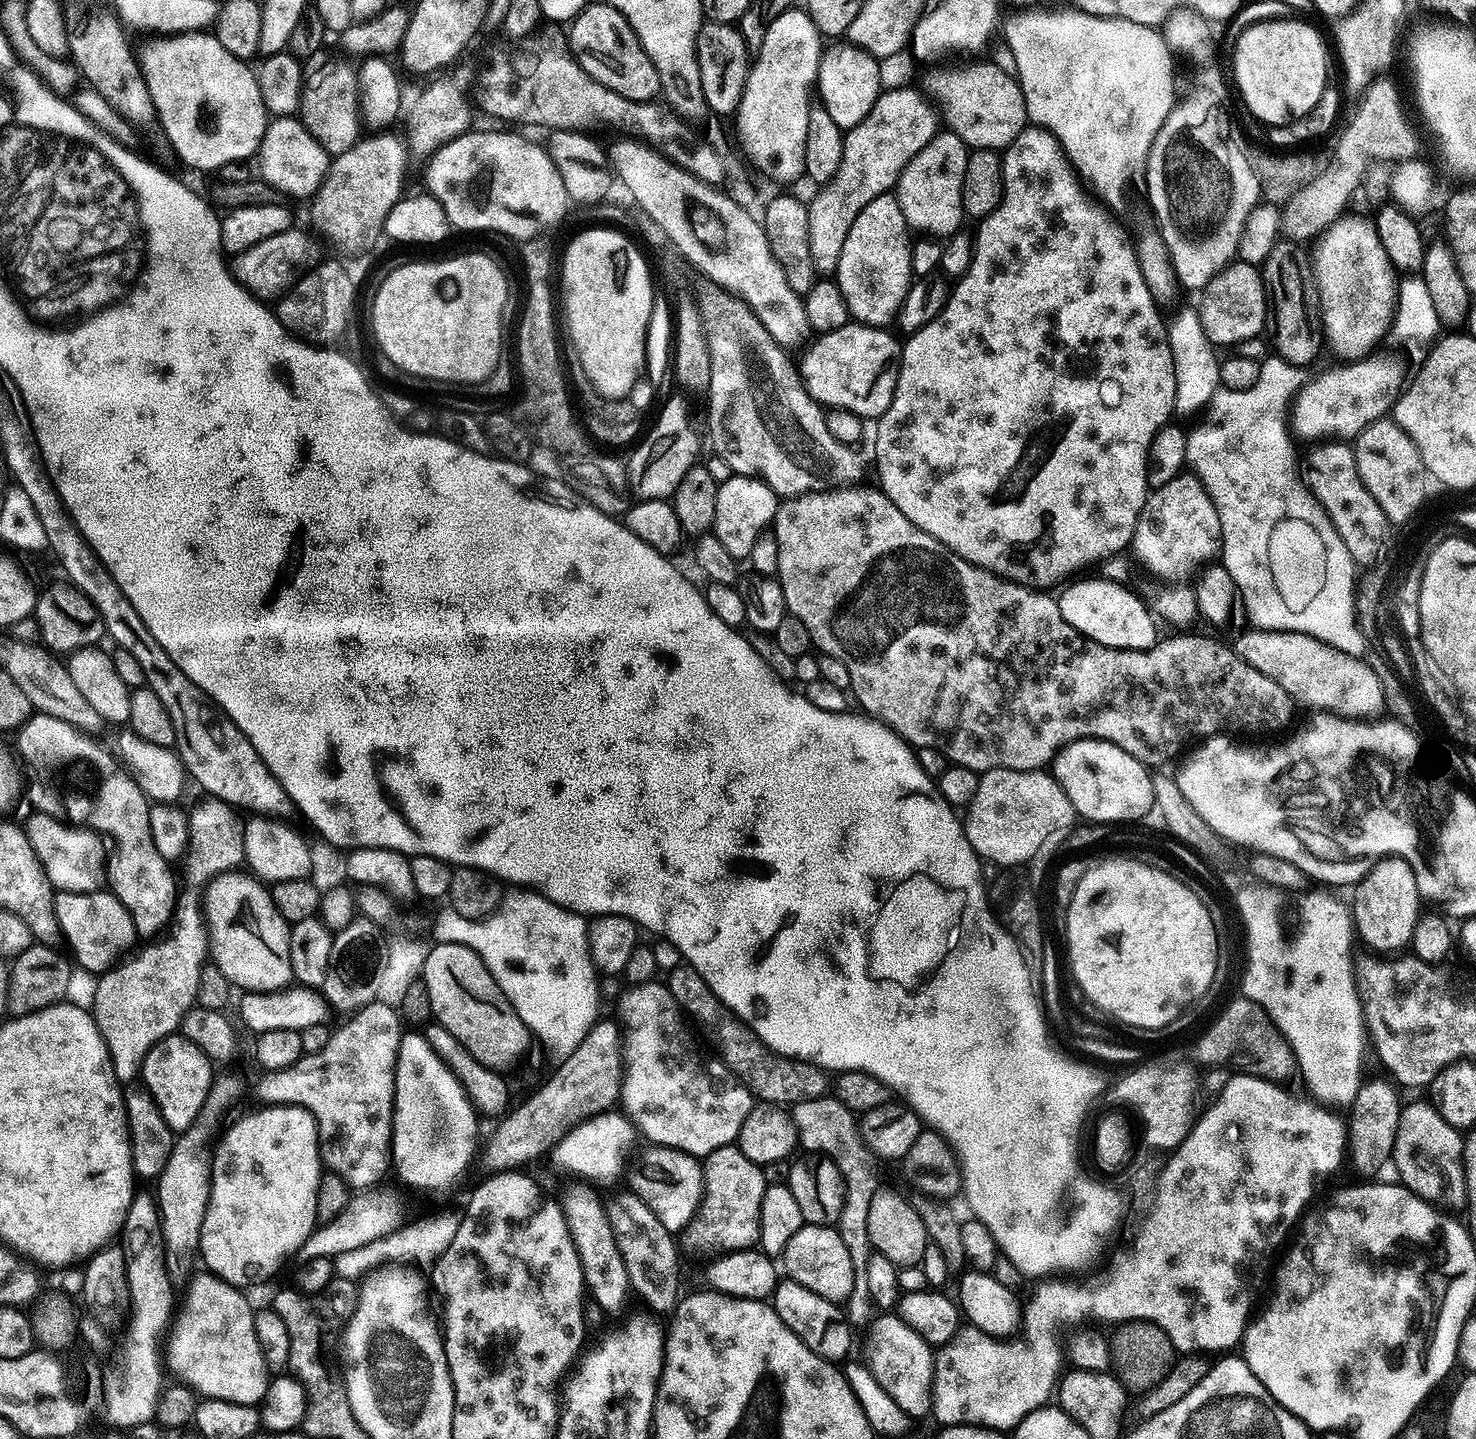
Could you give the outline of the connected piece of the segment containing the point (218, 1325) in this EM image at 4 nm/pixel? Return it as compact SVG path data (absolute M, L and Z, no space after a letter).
M207 1270L193 1275L186 1295L188 1298L184 1304L184 1313L180 1316L180 1325L171 1329L166 1340L167 1371L171 1375L173 1372L181 1385L189 1386L195 1393L209 1400L259 1405L268 1389L270 1373L262 1358L262 1346L258 1346L258 1334L254 1334L253 1305L248 1305L241 1289L213 1276Z

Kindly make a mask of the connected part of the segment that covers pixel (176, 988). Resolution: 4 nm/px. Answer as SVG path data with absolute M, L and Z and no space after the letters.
M204 798L204 801L202 801L201 804L193 810L193 812L189 811L187 813L188 847L185 849L182 857L182 864L184 864L184 880L182 876L182 884L183 887L185 884L185 886L188 887L188 889L186 889L185 892L183 889L183 891L179 893L176 902L174 919L171 921L171 923L168 924L166 931L163 933L163 935L161 935L159 938L153 939L151 942L145 943L148 944L145 946L145 948L137 947L135 951L133 951L131 954L125 955L123 959L113 964L107 972L103 973L103 975L101 975L99 979L97 979L100 981L98 981L96 984L96 993L94 993L92 996L92 1004L90 1003L90 1011L92 1017L94 1017L96 1020L96 1025L98 1026L98 1030L102 1034L102 1038L106 1042L106 1046L108 1047L108 1053L110 1054L110 1058L112 1059L112 1065L114 1066L114 1074L120 1080L121 1085L131 1085L133 1081L135 1081L132 1079L137 1079L137 1077L140 1076L140 1071L142 1070L142 1066L144 1065L144 1059L146 1058L146 1054L149 1052L149 1050L151 1050L153 1046L155 1046L155 1044L157 1044L159 1040L161 1040L162 1038L166 1038L167 1036L179 1033L184 1023L184 1016L187 1015L188 1011L190 1011L191 1008L193 1008L196 1004L196 995L198 994L200 979L202 978L204 969L210 960L210 931L206 923L205 913L202 911L201 893L196 893L195 890L192 888L200 888L202 886L204 888L205 885L215 880L216 877L222 877L225 873L235 873L237 869L240 868L239 864L243 865L245 863L244 830L241 821L239 819L236 821L236 813L238 813L237 809L233 807L233 805L228 804L227 802L225 802L225 800L217 800L215 798Z

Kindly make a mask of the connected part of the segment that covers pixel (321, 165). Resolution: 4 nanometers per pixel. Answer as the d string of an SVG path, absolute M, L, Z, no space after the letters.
M278 116L268 121L268 129L260 143L258 161L260 160L259 179L279 191L284 191L291 198L315 196L320 184L326 178L330 157L322 146L306 130L306 126L296 116Z

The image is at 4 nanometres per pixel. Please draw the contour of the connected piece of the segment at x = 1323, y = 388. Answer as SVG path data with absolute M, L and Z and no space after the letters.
M1368 359L1348 362L1352 364L1332 368L1321 376L1313 375L1296 393L1290 409L1290 424L1297 437L1355 438L1370 422L1389 415L1397 392L1406 382L1404 368L1392 360Z

